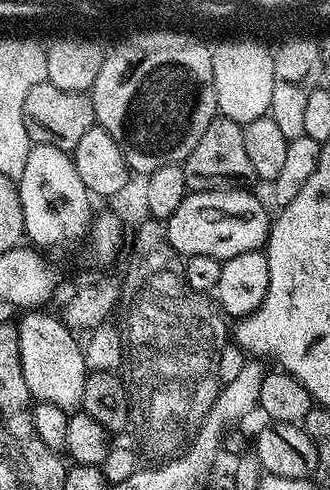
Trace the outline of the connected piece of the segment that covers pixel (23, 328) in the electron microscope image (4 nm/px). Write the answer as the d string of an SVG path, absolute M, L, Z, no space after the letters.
M47 311L24 312L17 321L25 383L29 383L29 391L36 402L68 411L78 410L83 403L85 379L89 372L84 346L56 314L54 317L43 312Z

